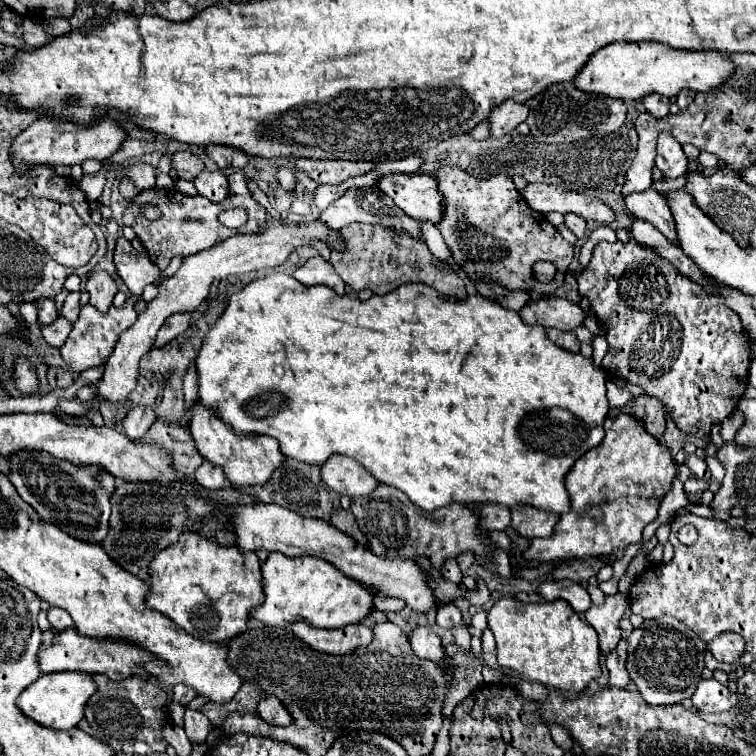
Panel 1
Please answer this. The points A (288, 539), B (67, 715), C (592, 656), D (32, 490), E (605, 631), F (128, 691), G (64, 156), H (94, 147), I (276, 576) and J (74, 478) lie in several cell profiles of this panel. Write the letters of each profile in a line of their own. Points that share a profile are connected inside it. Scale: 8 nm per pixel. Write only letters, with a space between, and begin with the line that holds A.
A
B
C
D J
E
F
G H
I

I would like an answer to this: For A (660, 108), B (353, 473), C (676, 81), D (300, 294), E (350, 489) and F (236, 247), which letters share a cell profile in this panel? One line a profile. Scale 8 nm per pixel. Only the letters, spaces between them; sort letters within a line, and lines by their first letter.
A
B E
C
D
F

